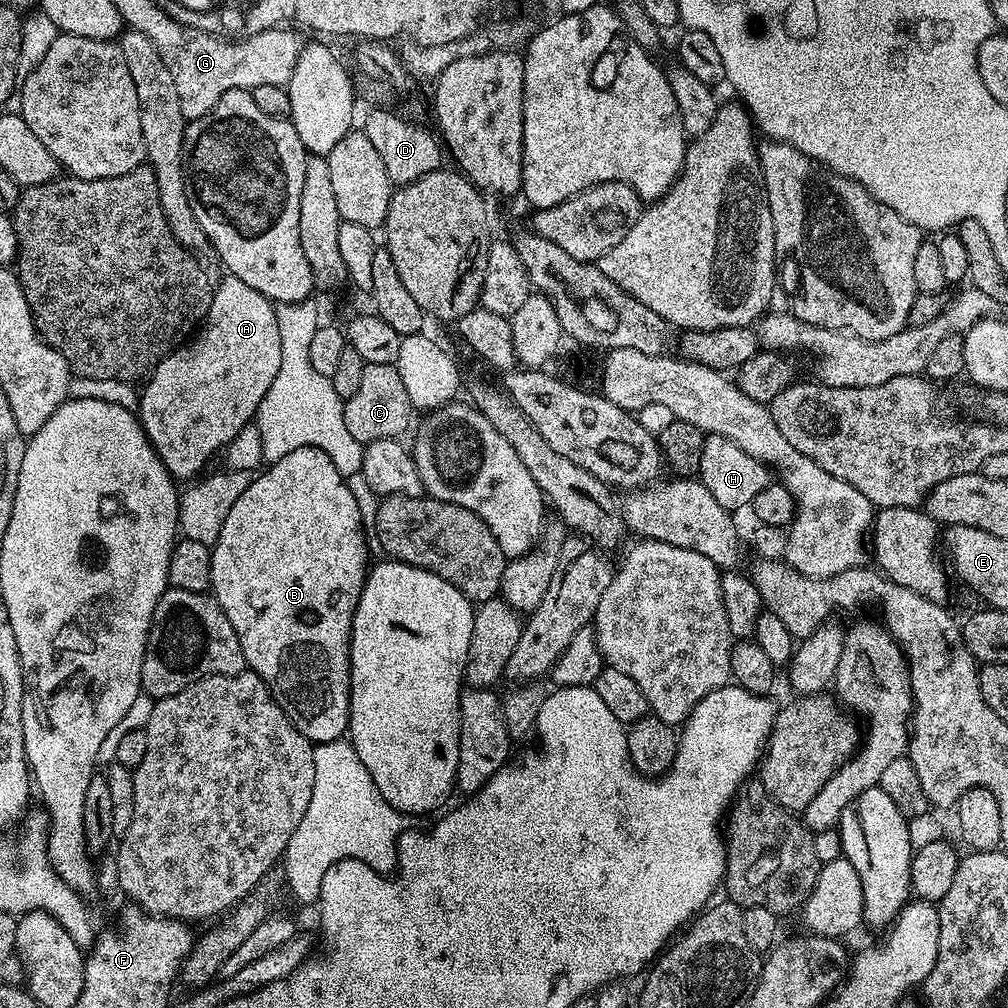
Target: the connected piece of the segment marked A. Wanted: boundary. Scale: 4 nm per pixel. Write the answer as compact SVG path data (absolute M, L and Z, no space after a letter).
M231 274L225 277L221 284L215 285L206 323L187 343L162 358L159 366L147 377L144 392L142 388L138 396L140 424L166 470L180 482L199 477L208 459L216 451L217 455L227 448L242 426L255 421L259 403L266 396L281 365L282 343L275 318L277 305L258 294L254 286L246 286L242 278Z

